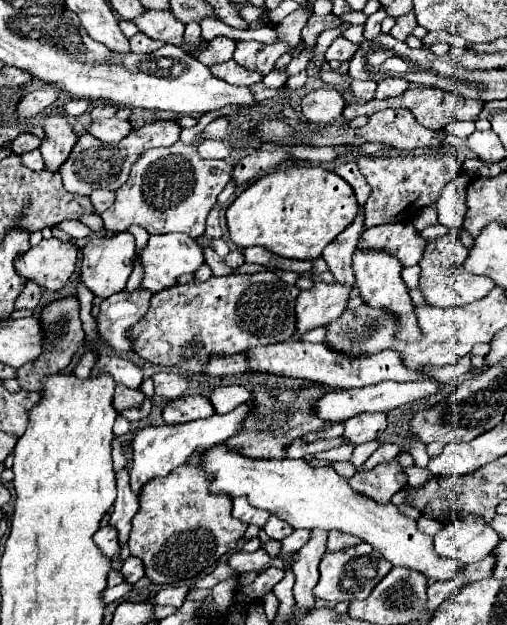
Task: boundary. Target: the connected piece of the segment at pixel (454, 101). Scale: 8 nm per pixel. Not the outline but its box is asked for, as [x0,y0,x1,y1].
[344,87,484,131]

